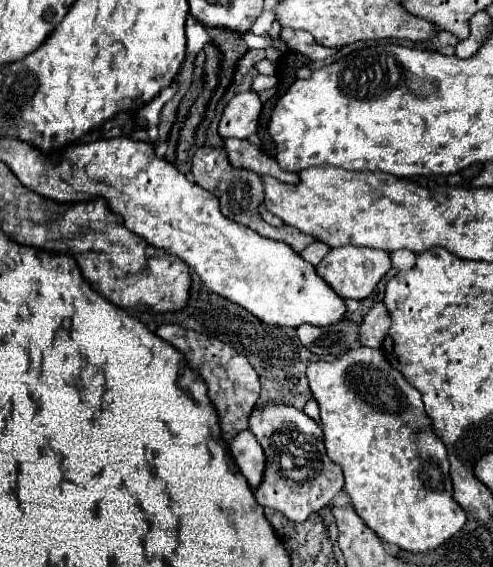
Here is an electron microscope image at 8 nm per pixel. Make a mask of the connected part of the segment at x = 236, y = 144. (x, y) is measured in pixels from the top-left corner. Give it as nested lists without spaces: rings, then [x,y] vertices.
[[[222,139],[222,145],[234,167],[250,169],[258,175],[272,175],[284,183],[298,183],[296,173],[282,171],[280,165],[276,163],[276,159],[264,155],[254,143],[244,141],[244,139]]]

